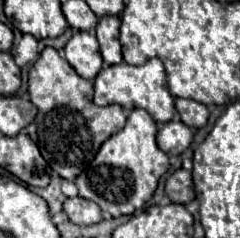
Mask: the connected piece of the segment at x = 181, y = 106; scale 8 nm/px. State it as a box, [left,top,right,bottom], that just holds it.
[176,99,208,129]

